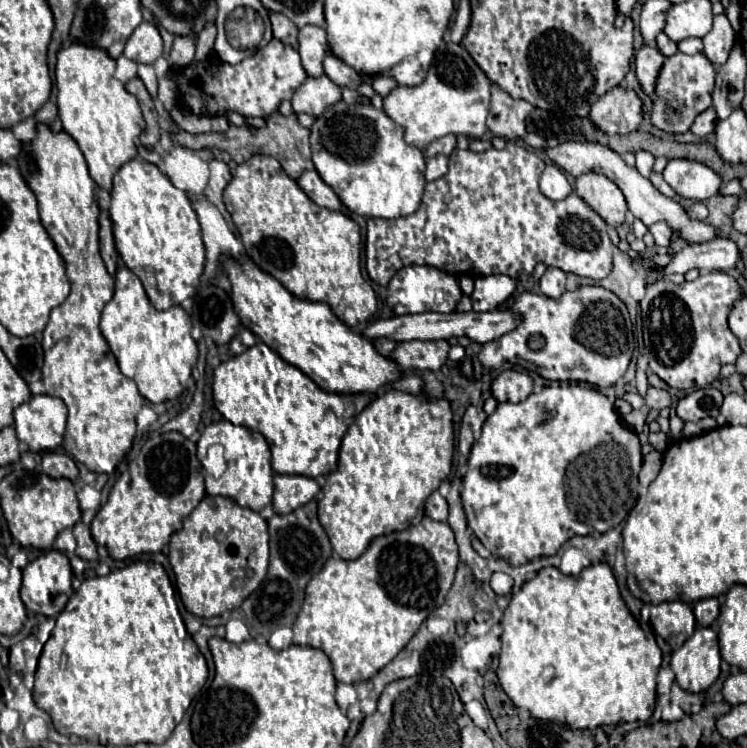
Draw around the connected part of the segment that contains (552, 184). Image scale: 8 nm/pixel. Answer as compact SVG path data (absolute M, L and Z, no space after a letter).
M547 166L539 178L539 188L549 200L563 200L571 194L569 180L559 166Z

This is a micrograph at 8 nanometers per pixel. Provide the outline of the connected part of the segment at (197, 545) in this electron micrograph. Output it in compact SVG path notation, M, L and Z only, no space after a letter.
M205 496L201 504L183 520L183 528L171 536L169 562L175 572L175 584L185 608L201 618L221 616L235 610L263 582L269 564L269 532L267 522L253 510L241 508L223 496Z

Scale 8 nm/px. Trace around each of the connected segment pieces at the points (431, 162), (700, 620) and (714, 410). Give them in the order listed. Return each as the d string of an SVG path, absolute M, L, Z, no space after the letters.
M437 154L433 158L427 158L427 174L425 174L427 180L431 182L431 180L441 178L447 172L447 162L449 162L449 158L441 156L441 154Z
M705 598L693 604L693 614L697 620L697 626L711 626L713 620L719 616L719 600L717 598Z
M713 386L701 388L679 400L677 416L683 422L699 422L701 418L707 418L707 416L715 418L719 414L721 402L723 402L723 394L717 388Z

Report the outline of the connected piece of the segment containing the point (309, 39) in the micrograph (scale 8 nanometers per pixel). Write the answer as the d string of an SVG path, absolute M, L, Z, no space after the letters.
M305 26L299 30L299 56L309 76L323 76L325 52L327 52L327 38L323 28Z

